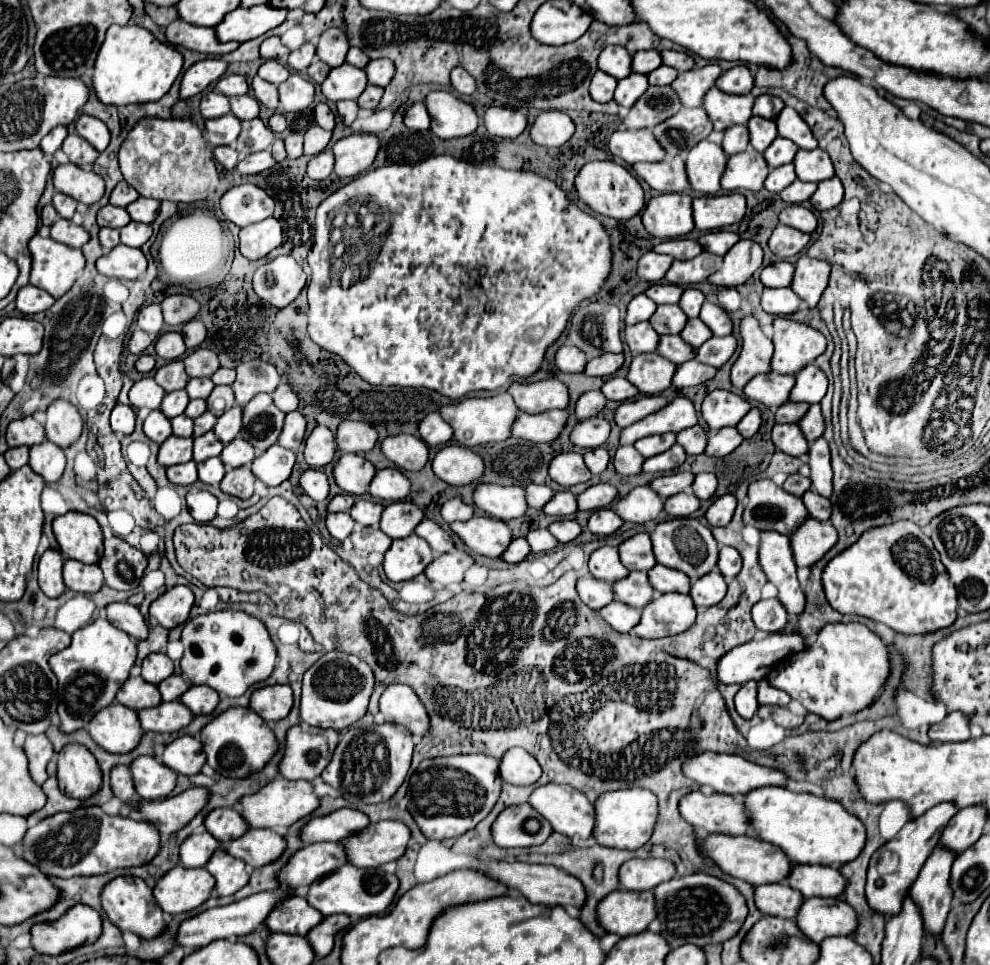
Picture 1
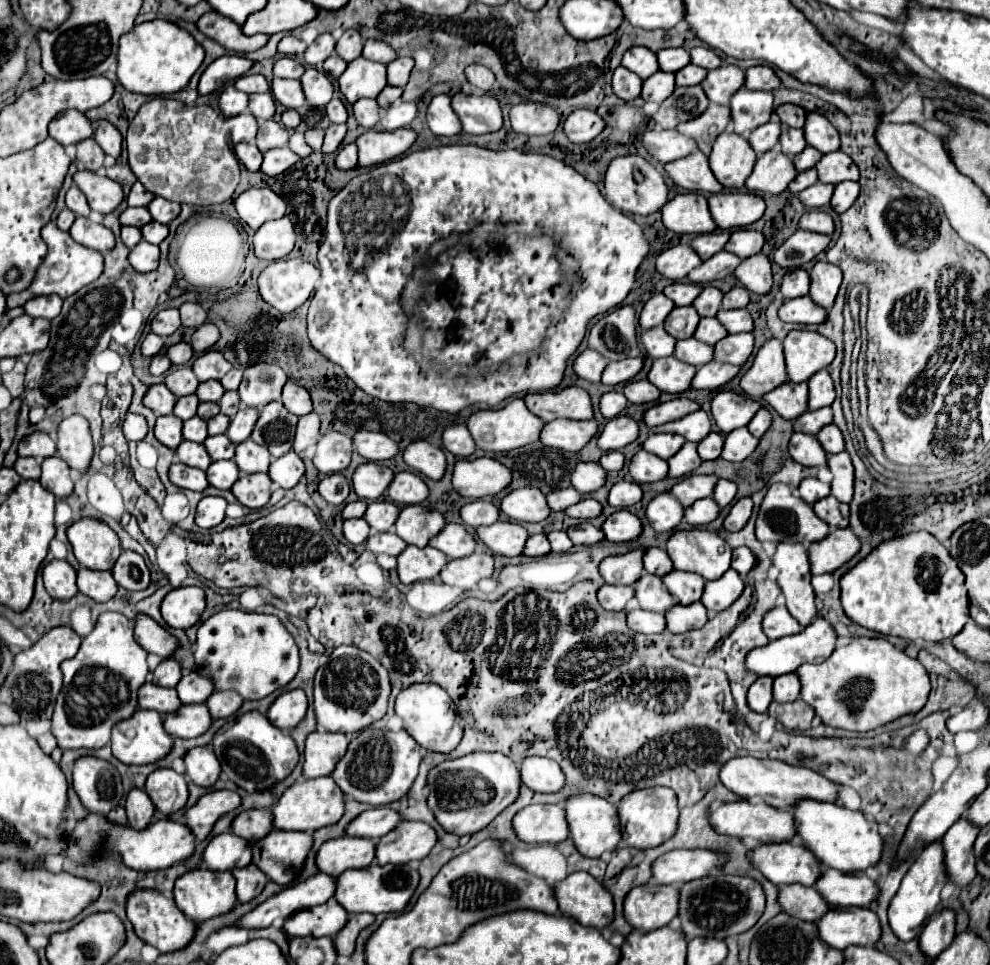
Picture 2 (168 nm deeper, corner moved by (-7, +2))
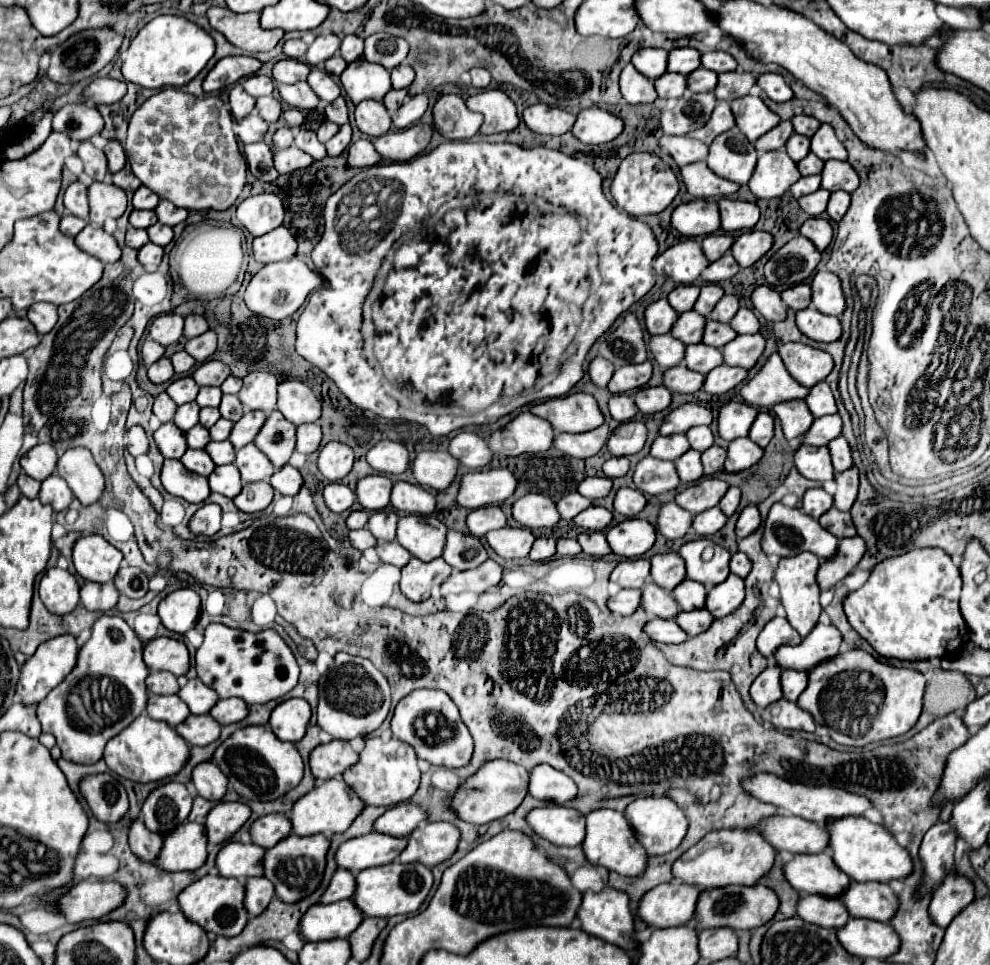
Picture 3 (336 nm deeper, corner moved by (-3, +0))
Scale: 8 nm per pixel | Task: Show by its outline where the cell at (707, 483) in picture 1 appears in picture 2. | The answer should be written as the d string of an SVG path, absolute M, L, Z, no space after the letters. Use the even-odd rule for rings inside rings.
M718 480L718 484L716 484L716 490L714 490L714 500L716 500L716 504L718 506L728 506L732 500L734 500L734 496L736 496L736 484L734 482L730 482L730 480Z

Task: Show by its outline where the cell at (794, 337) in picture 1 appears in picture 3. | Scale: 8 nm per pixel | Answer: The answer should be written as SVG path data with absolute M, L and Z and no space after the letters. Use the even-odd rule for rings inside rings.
M802 342L782 344L778 348L778 354L782 356L790 376L806 388L812 388L812 384L822 382L834 366L832 356L828 352Z

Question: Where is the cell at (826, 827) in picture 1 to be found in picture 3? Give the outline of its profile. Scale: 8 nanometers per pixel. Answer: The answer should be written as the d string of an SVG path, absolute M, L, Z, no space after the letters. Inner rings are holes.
M844 816L838 820L826 820L824 830L828 832L828 850L832 852L834 864L858 882L888 882L892 878L906 878L912 872L912 860L906 848L880 824L872 824L862 816Z

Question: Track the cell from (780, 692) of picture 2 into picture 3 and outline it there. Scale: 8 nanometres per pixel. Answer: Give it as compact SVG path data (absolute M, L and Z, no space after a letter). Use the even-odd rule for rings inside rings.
M786 670L782 672L782 694L786 700L796 702L798 696L802 694L802 690L808 684L808 674L806 672L794 672L794 670Z

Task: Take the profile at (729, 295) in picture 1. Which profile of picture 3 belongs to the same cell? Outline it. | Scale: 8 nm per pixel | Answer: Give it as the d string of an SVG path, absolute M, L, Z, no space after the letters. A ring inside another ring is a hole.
M724 296L724 298L716 304L716 308L714 308L714 312L710 314L710 318L712 318L712 320L718 320L718 322L730 322L732 316L738 312L738 308L740 308L740 304L738 304L738 298L736 298L736 296Z

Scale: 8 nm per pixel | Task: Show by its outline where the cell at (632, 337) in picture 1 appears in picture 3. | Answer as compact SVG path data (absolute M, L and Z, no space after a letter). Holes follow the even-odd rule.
M670 334L652 336L648 346L650 346L654 360L660 364L660 368L672 368L672 366L678 366L682 362L684 344Z

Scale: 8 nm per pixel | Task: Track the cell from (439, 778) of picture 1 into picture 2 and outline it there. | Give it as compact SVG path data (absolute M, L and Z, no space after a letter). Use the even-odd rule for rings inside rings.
M474 752L458 760L446 760L428 774L428 806L446 832L458 836L486 828L520 794L518 766L498 752Z

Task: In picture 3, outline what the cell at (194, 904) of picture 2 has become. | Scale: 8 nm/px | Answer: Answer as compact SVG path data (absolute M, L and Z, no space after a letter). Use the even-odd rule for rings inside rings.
M206 874L204 878L186 886L178 894L178 904L180 904L180 910L186 914L186 918L202 926L204 930L222 934L222 936L236 936L238 932L242 932L248 920L248 914L242 904L242 896L244 896L244 884L240 880Z

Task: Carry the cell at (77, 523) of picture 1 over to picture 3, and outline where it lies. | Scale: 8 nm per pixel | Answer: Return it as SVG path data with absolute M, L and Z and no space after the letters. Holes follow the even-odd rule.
M82 534L74 544L76 572L88 582L108 582L120 568L122 552L100 534Z

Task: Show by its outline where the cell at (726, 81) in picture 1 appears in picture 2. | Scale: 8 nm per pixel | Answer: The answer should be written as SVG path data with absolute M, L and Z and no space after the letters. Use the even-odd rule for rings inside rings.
M752 66L746 70L744 86L750 90L774 90L780 86L780 78L770 66Z

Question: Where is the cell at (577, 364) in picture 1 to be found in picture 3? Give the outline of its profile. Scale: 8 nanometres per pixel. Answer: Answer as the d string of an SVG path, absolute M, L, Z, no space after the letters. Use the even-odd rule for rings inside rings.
M596 356L590 364L588 364L588 376L590 376L590 380L596 384L596 386L606 386L608 384L608 380L610 380L610 376L614 374L614 366L608 362L608 360L604 360L604 358L600 358L600 356Z

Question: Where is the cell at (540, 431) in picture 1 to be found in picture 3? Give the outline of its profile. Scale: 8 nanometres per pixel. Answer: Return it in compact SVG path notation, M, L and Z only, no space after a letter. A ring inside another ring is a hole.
M602 424L602 426L582 432L582 434L558 432L554 436L554 448L558 448L560 452L566 452L568 456L574 456L574 458L590 458L606 444L608 436L610 436L608 424Z

